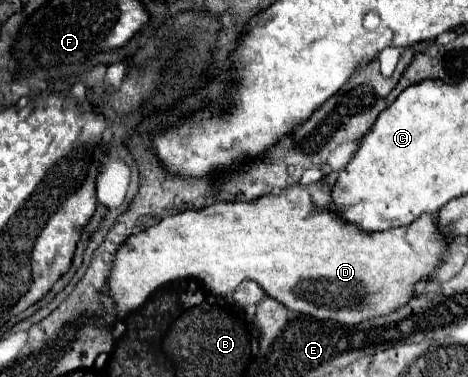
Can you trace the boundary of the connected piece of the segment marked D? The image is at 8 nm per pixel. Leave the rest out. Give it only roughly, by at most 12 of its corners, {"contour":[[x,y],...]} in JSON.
{"contour":[[326,180],[186,210],[116,252],[110,318],[162,284],[360,324],[442,262],[436,214],[362,234]]}

